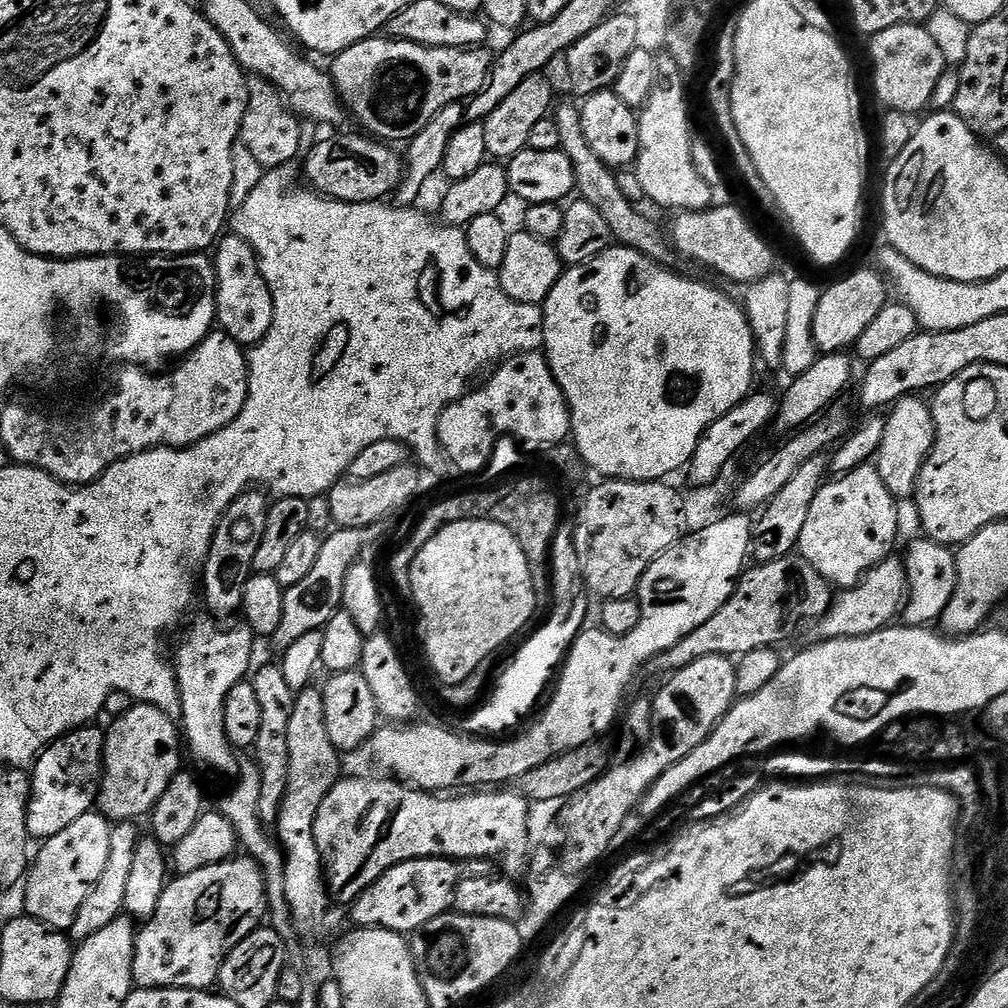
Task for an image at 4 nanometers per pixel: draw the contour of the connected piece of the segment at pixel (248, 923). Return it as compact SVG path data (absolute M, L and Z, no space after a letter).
M233 858L221 864L206 866L206 870L194 870L194 874L177 875L165 883L164 893L154 914L148 917L136 933L132 971L136 988L208 990L219 981L220 967L224 965L224 959L234 950L234 946L238 946L238 942L242 942L251 932L261 927L266 916L264 875L252 859L240 859Z

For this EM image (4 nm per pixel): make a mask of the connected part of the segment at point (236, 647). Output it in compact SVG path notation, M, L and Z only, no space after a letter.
M203 615L181 634L176 644L176 656L174 652L176 681L180 691L178 724L187 753L189 750L198 763L216 764L218 771L232 772L236 768L237 753L226 738L226 694L230 694L236 684L245 683L253 667L254 633L247 626L228 628L232 626L213 620L211 615Z

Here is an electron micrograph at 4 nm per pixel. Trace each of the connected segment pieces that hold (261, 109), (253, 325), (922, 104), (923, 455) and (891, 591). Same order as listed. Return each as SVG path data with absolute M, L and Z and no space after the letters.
M248 76L248 101L240 127L239 143L244 144L246 150L250 150L251 156L265 170L292 164L295 156L301 155L300 143L304 140L304 132L300 129L300 124L302 125L301 117L293 112L284 95L276 87L261 76Z
M224 234L215 245L214 263L216 266L216 324L229 341L243 346L262 342L270 334L274 322L274 298L262 278L260 262L253 250L242 237Z
M919 24L890 26L890 30L871 37L869 44L872 44L868 48L872 55L872 84L877 98L885 104L883 107L905 114L923 113L946 69L942 50L938 50L934 38L930 38L927 27Z
M919 395L903 396L887 409L884 416L885 430L882 433L881 445L874 457L876 473L882 478L886 490L895 496L897 501L915 497L916 483L922 474L922 466L932 453L936 441L936 423L932 417L929 401Z
M889 558L878 566L871 568L864 579L853 588L841 591L828 607L826 615L818 621L820 640L837 640L838 638L858 638L866 634L881 632L889 627L892 620L901 615L908 598L908 575L904 561L900 558Z

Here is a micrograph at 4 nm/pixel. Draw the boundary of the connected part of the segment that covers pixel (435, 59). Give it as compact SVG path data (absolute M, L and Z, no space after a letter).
M399 38L380 39L363 40L337 52L330 75L340 101L360 119L361 129L385 142L412 140L438 110L478 94L494 59L484 46L427 48Z

